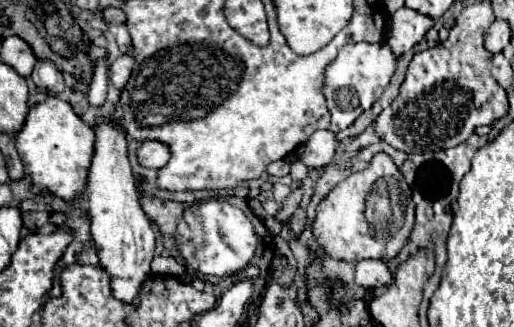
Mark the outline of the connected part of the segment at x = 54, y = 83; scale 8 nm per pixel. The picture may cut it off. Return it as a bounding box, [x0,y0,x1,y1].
[31,61,65,95]

